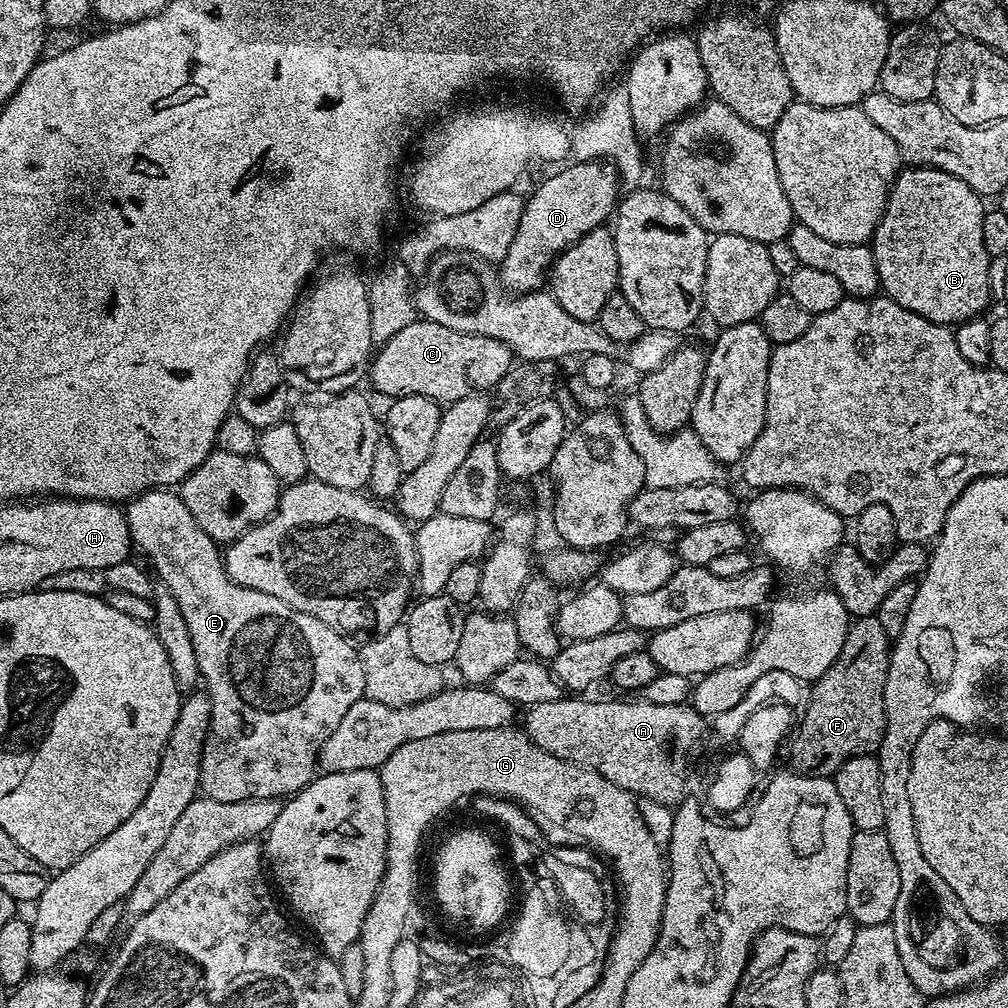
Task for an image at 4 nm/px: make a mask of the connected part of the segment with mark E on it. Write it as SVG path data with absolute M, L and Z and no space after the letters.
M154 488L150 492L143 492L141 496L137 496L126 504L126 515L128 525L130 526L130 534L132 535L133 545L137 549L144 551L144 556L149 560L147 563L154 569L155 575L158 577L159 583L164 584L168 588L170 594L174 596L174 601L178 602L178 607L182 610L182 616L186 620L187 629L190 632L190 640L193 642L194 653L197 655L198 670L200 671L200 680L206 689L206 695L210 702L210 724L208 726L208 737L204 743L202 750L202 762L200 763L200 792L209 800L217 800L218 802L242 802L243 800L258 800L260 798L288 798L293 794L301 792L303 788L314 779L314 773L317 771L316 756L320 753L322 742L326 742L326 738L330 738L330 734L334 734L338 722L342 722L342 718L346 714L346 710L350 710L350 706L354 706L354 702L365 699L364 695L364 667L362 666L362 658L358 651L357 645L343 632L336 632L330 626L326 626L326 622L322 622L318 618L314 618L310 614L306 614L302 610L294 610L294 606L290 606L286 602L282 602L282 598L274 598L274 594L262 594L262 590L250 590L246 586L236 584L228 578L228 571L224 569L224 557L221 549L218 547L217 541L210 538L210 534L206 534L206 530L202 530L202 526L198 526L198 522L194 522L194 514L190 514L190 510L186 510L186 502L182 502L182 498L175 491L165 490L162 488Z

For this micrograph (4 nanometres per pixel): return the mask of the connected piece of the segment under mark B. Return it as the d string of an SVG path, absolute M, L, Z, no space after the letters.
M905 167L892 183L884 213L870 241L874 262L878 266L878 278L880 279L883 295L889 296L894 302L898 302L898 306L902 306L935 324L955 326L964 323L965 320L977 319L983 313L980 311L993 299L990 294L990 282L988 281L988 261L990 257L986 250L986 242L982 242L982 218L985 211L985 201L970 186L966 186L966 182L954 178L954 174L946 174L937 168Z

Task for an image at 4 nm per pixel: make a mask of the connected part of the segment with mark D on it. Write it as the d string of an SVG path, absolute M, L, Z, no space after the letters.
M582 160L569 163L569 168L548 176L536 188L536 193L529 195L524 202L521 221L518 222L517 233L514 234L510 248L504 259L498 264L500 283L509 293L535 292L545 283L550 269L556 262L557 256L584 237L587 232L593 232L605 223L604 219L613 215L618 204L618 173L613 164L598 160Z

